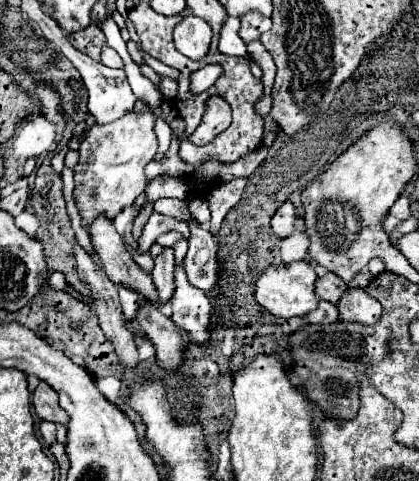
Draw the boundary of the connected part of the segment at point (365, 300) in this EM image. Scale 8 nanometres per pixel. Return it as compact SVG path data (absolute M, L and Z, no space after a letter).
M349 286L337 304L339 320L375 324L381 318L381 304L367 294L365 288Z

